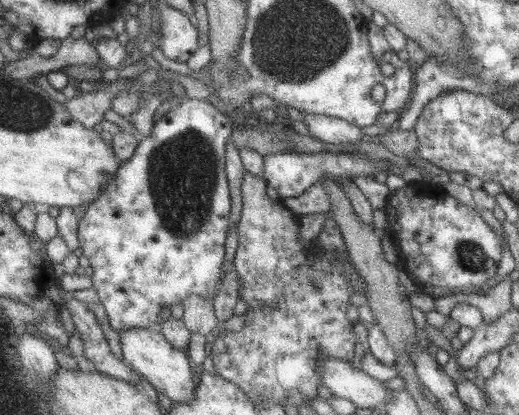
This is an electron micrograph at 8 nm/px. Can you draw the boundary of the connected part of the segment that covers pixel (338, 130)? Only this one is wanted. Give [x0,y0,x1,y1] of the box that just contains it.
[301,113,362,144]

